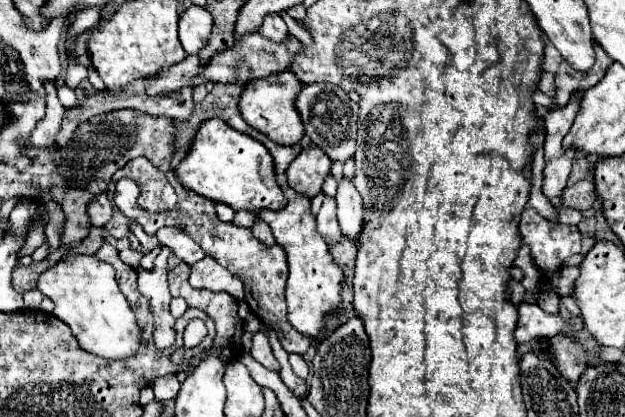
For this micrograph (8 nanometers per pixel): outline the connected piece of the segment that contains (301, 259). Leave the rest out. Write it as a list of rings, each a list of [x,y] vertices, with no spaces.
[[[281,185],[281,189],[287,197],[287,205],[279,211],[263,209],[257,215],[265,223],[269,223],[277,245],[281,245],[287,253],[287,265],[289,265],[289,279],[285,291],[287,319],[303,335],[317,337],[319,331],[323,329],[323,315],[337,309],[341,303],[339,283],[343,279],[343,271],[333,263],[327,243],[319,237],[315,229],[315,217],[311,215],[311,201],[307,201],[289,185]]]

